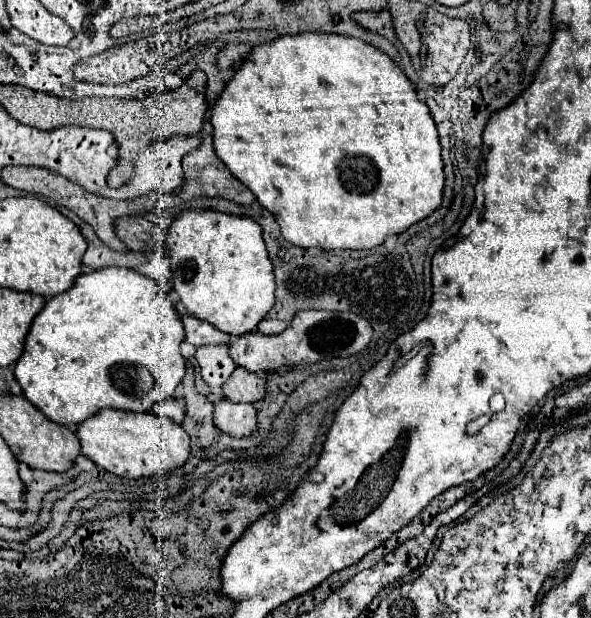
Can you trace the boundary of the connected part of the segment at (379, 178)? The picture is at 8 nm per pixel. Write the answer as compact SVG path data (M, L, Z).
M302 32L278 36L272 42L264 42L252 48L244 64L236 70L236 74L228 80L222 94L216 98L212 106L210 124L214 126L214 150L216 156L226 164L226 168L246 184L256 200L274 214L282 236L300 248L320 248L320 250L368 250L380 246L386 236L398 234L412 224L424 220L432 214L442 202L444 188L444 170L440 158L440 142L436 124L428 106L418 98L414 86L404 76L394 60L390 60L378 48L362 42L360 38L338 36L328 32Z

